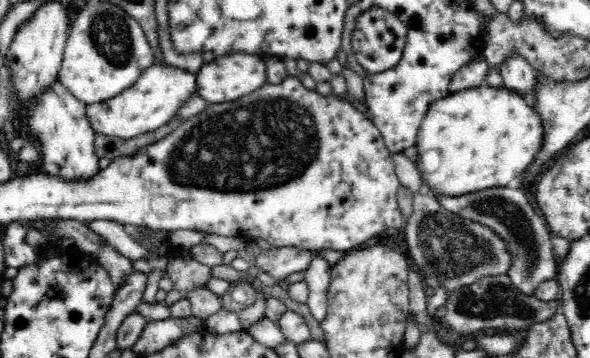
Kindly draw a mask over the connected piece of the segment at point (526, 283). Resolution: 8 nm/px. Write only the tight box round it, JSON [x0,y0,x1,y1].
[422,183,560,299]

